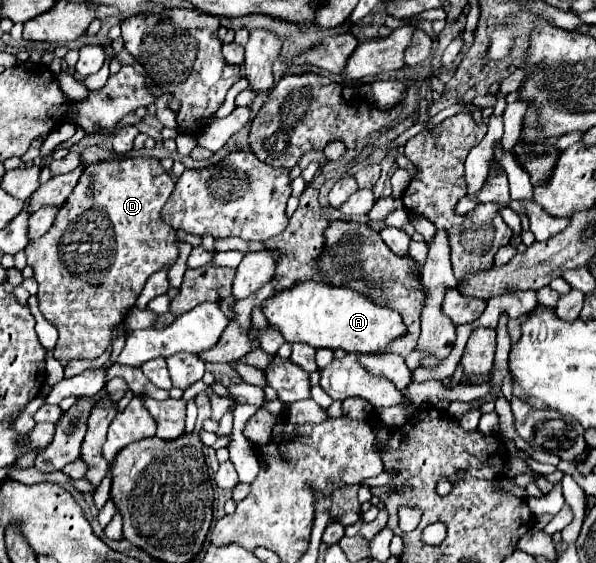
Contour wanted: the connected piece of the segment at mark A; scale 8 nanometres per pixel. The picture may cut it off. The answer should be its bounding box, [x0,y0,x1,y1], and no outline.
[263,281,407,353]

